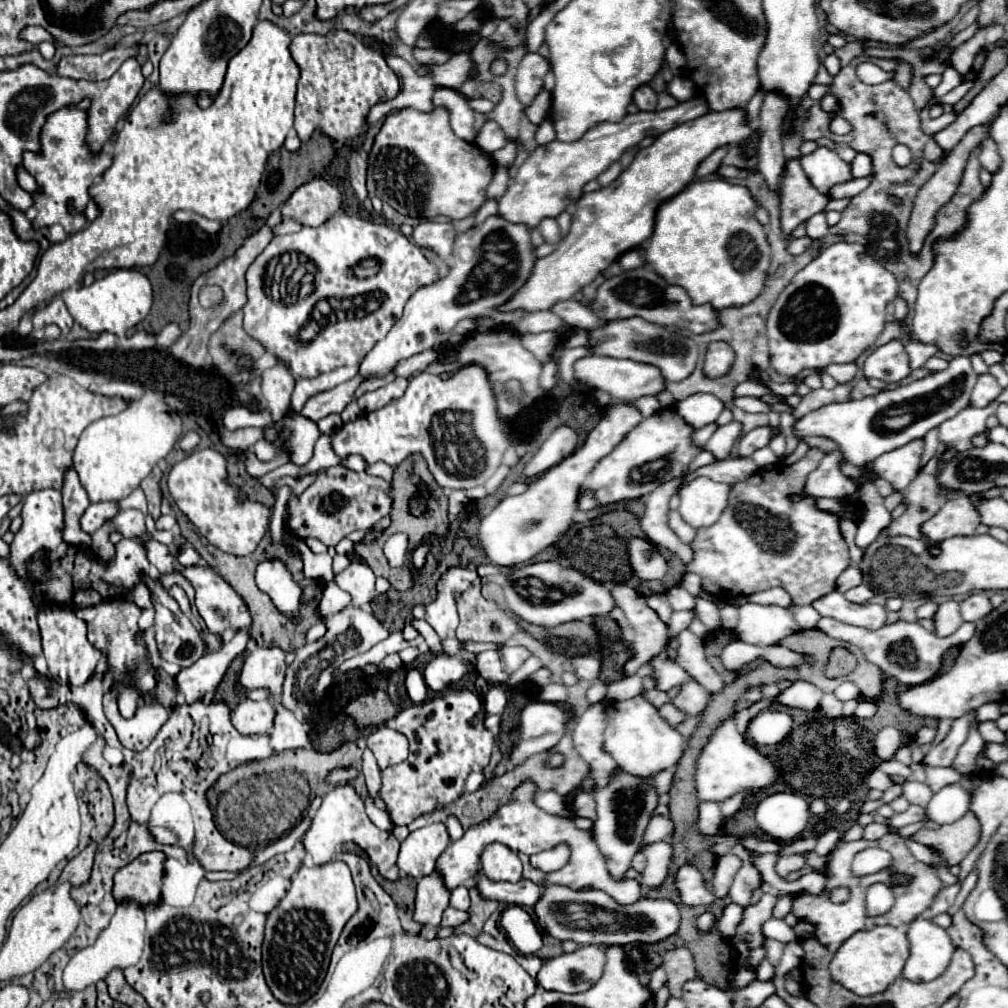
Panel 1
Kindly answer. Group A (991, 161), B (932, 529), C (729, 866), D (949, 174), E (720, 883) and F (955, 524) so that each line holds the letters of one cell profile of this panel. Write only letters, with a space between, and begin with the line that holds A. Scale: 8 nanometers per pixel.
A
B F
C E
D

